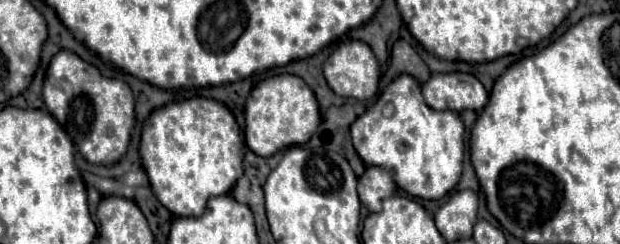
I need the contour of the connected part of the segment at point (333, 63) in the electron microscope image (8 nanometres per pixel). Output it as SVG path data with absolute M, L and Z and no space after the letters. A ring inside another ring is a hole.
M363 41L341 43L323 65L329 87L341 97L371 99L377 93L379 63Z

